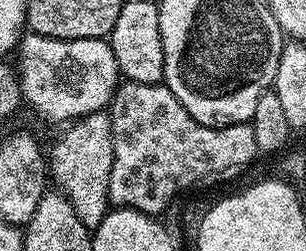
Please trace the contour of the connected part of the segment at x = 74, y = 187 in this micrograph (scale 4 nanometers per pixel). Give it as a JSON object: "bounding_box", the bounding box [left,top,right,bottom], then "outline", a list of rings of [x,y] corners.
{"bounding_box":[47,111,114,230],"outline":[[[107,111],[95,112],[73,120],[63,129],[64,133],[52,144],[52,153],[47,153],[50,180],[78,216],[78,222],[90,230],[97,228],[110,211],[108,191],[110,170],[114,166],[114,138],[112,117]]]}

